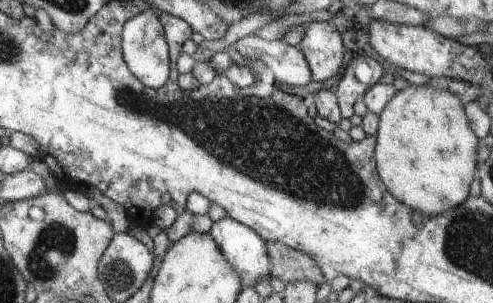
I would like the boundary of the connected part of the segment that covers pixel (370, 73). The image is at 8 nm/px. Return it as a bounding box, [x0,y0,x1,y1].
[336,56,385,118]

